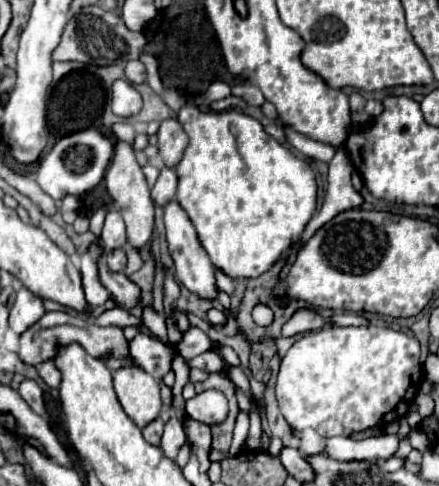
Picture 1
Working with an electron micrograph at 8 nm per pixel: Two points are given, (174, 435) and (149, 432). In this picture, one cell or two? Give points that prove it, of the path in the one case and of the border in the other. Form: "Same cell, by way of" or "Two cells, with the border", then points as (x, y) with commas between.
Two cells, with the border (161, 447), (161, 439), (165, 428), (166, 420)

